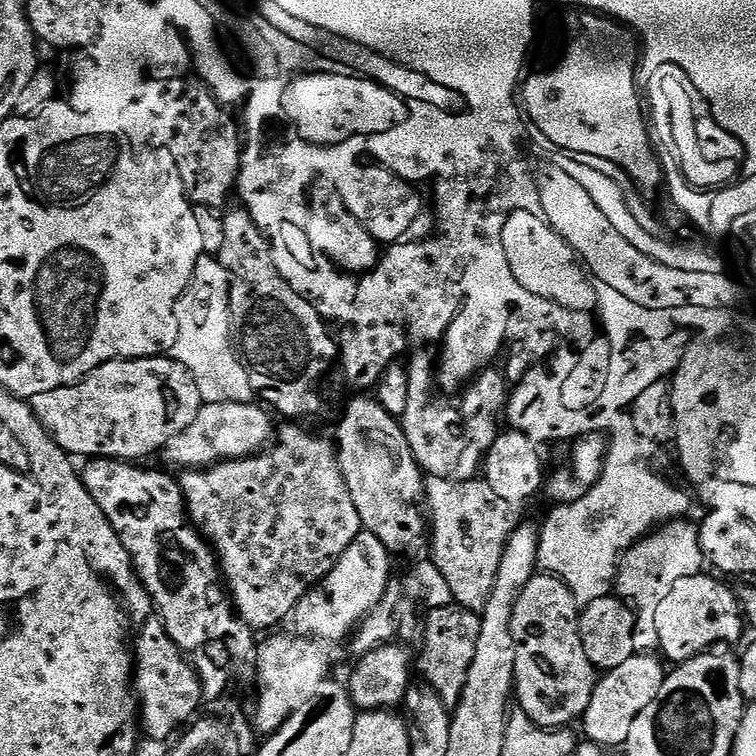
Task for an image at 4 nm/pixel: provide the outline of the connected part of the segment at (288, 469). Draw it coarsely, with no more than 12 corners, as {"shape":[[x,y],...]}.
{"shape":[[296,422],[179,477],[236,615],[272,628],[358,538]]}

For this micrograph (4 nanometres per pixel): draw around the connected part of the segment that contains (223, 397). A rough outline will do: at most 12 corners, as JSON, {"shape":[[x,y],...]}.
{"shape":[[200,254],[170,353],[204,404],[251,404],[229,274]]}

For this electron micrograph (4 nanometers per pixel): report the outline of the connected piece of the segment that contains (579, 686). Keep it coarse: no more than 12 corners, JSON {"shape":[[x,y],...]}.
{"shape":[[551,574],[514,606],[514,700],[533,723],[567,729],[598,670],[581,605]]}

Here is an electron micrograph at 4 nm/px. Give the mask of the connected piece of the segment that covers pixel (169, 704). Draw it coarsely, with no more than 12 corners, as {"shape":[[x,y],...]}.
{"shape":[[156,614],[134,636],[139,723],[167,741],[202,689]]}

